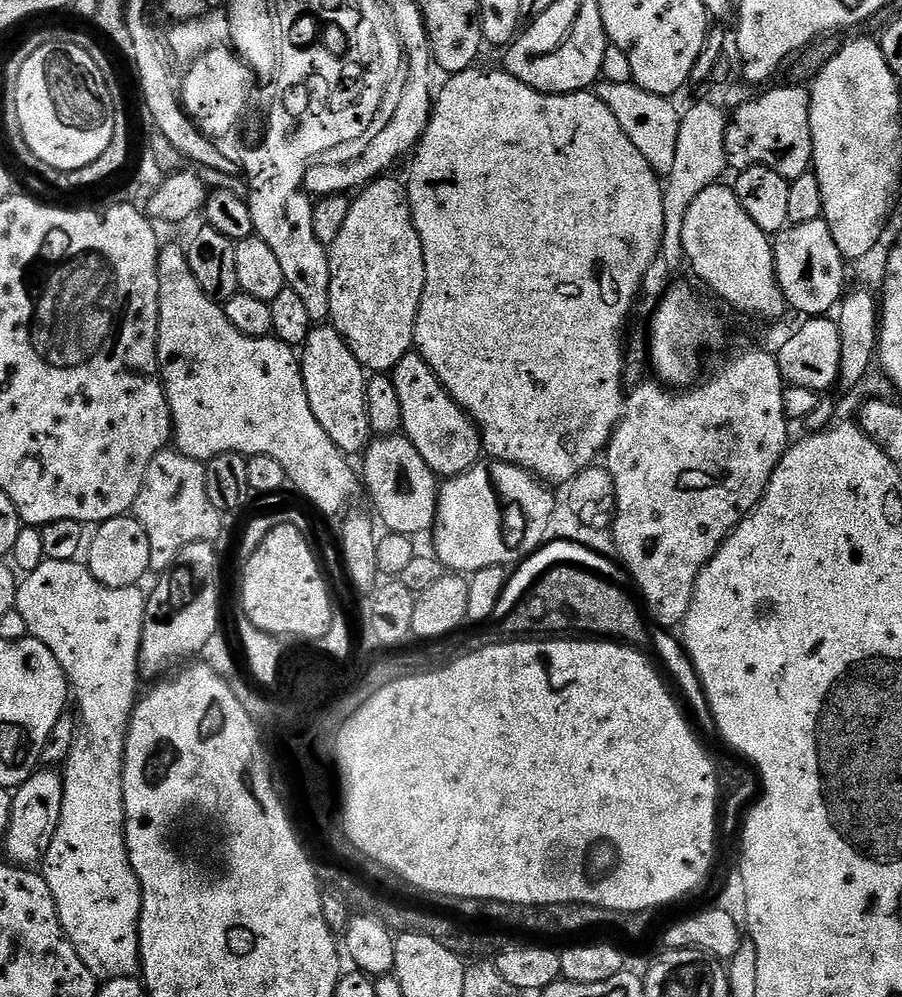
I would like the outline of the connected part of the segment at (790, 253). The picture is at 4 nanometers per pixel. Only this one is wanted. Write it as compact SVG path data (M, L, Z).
M822 218L814 222L794 224L779 233L774 240L776 274L780 290L787 300L787 307L797 308L808 318L820 318L839 305L845 295L844 255L830 234L830 226Z

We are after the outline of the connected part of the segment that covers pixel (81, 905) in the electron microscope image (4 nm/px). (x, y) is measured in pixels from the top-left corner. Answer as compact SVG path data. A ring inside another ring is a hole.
M41 559L39 563L28 577L20 580L14 610L26 621L29 637L42 642L42 646L58 658L64 676L74 689L74 715L77 719L76 737L62 765L62 814L58 830L50 842L50 850L42 861L42 875L46 886L50 886L64 933L92 975L101 981L135 977L140 971L140 911L144 895L140 892L140 883L124 841L124 743L132 711L136 709L136 687L142 684L140 646L146 592L140 586L102 586L102 582L90 574L87 563L79 559Z

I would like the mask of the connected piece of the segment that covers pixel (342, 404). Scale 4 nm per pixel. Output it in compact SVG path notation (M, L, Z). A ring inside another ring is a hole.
M331 326L313 327L299 358L306 398L310 398L310 410L314 410L314 418L322 422L322 430L330 434L334 446L344 453L363 453L373 435L366 414L366 369L358 362L358 358L354 358L350 346L341 338L337 328Z

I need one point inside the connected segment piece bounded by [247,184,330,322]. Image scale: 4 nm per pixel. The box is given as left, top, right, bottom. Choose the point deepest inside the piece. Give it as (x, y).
(283, 219)

